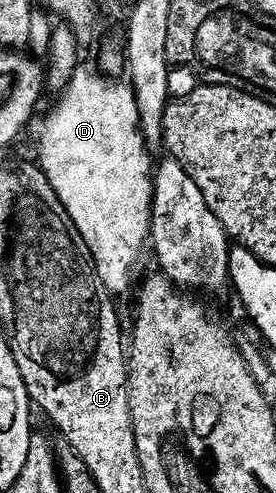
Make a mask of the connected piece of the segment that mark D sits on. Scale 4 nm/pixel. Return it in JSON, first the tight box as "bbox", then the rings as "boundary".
{"bbox":[37,68,153,296],"boundary":[[[86,68],[76,70],[64,87],[65,94],[39,128],[37,160],[62,206],[81,232],[99,278],[112,295],[120,296],[130,288],[131,274],[150,237],[153,162],[151,166],[150,151],[141,132],[136,96],[131,86],[93,72]]]}

